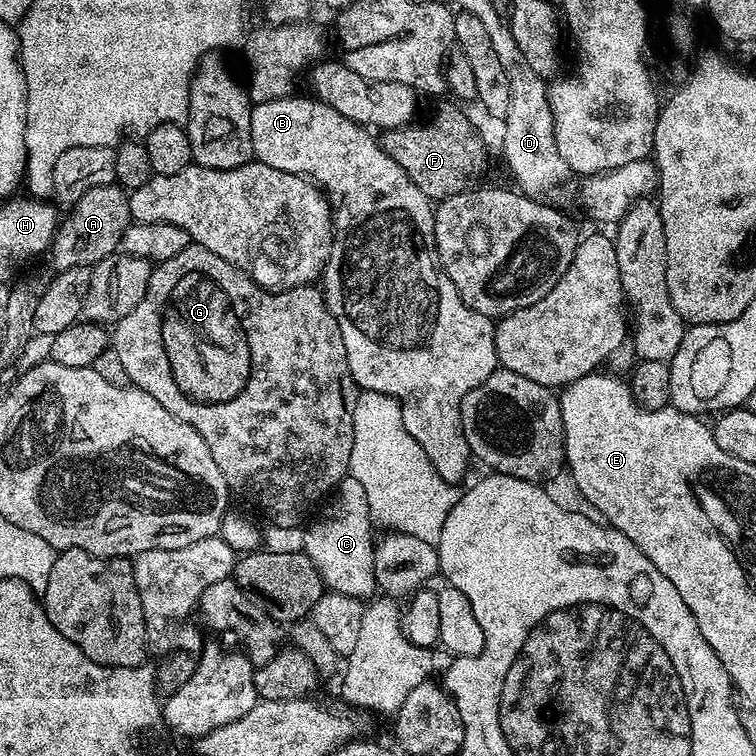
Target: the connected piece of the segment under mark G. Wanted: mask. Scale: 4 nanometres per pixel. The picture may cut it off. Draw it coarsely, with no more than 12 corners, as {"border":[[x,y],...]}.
{"border":[[201,244],[110,344],[229,489],[298,528],[349,475],[319,287]]}

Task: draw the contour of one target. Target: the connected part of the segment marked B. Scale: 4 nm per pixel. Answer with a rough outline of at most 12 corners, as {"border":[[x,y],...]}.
{"border":[[297,95],[255,103],[253,155],[416,216],[429,200],[367,127]]}

